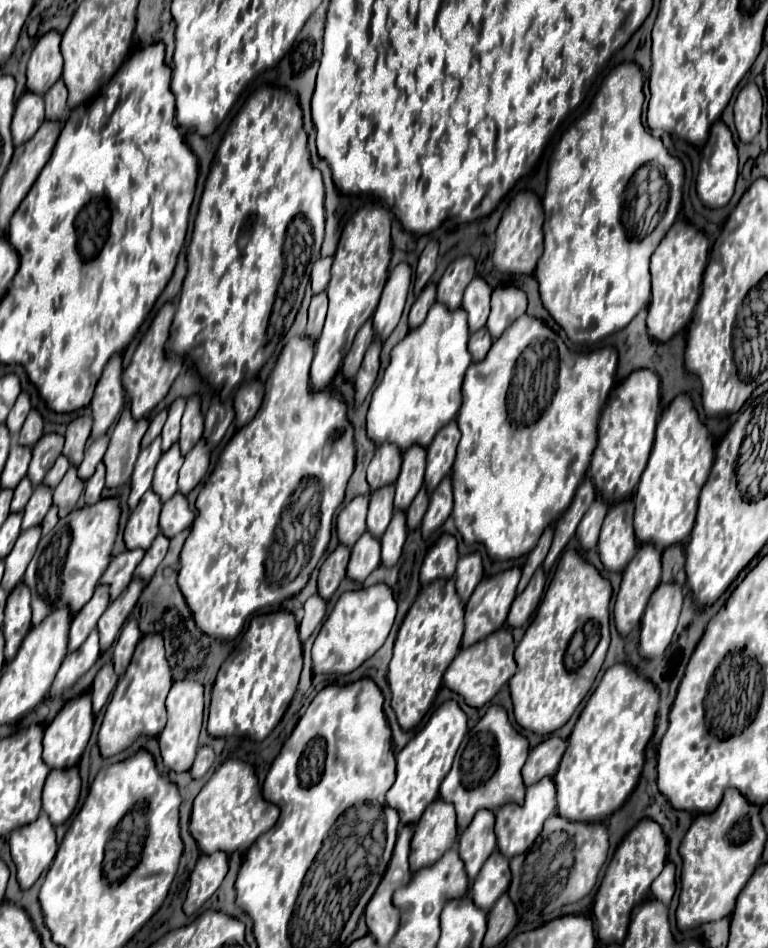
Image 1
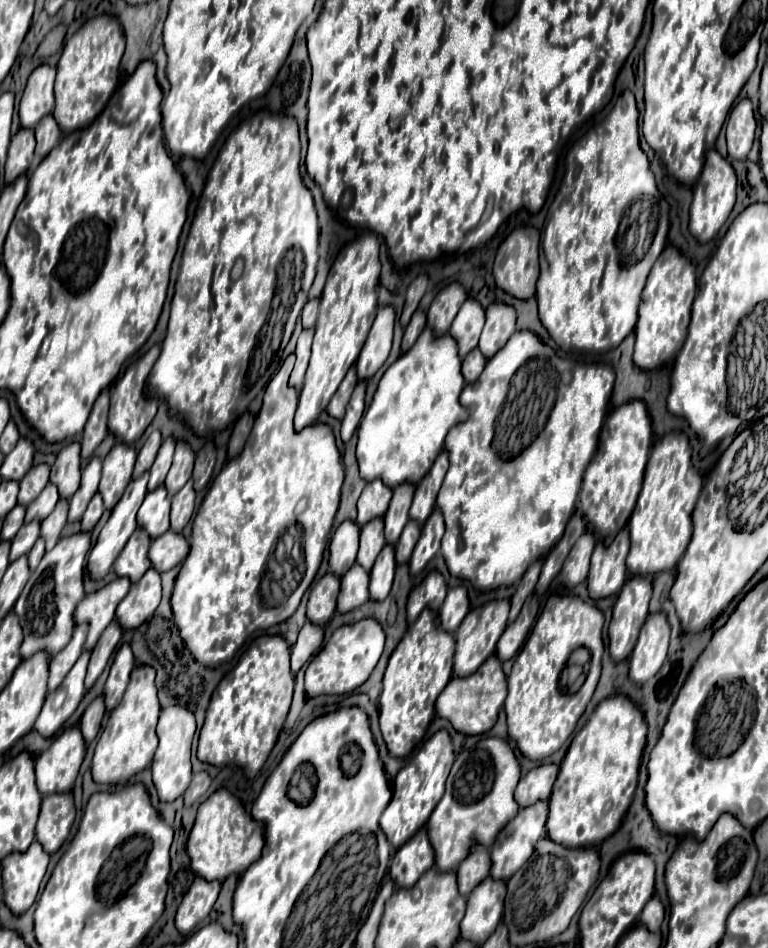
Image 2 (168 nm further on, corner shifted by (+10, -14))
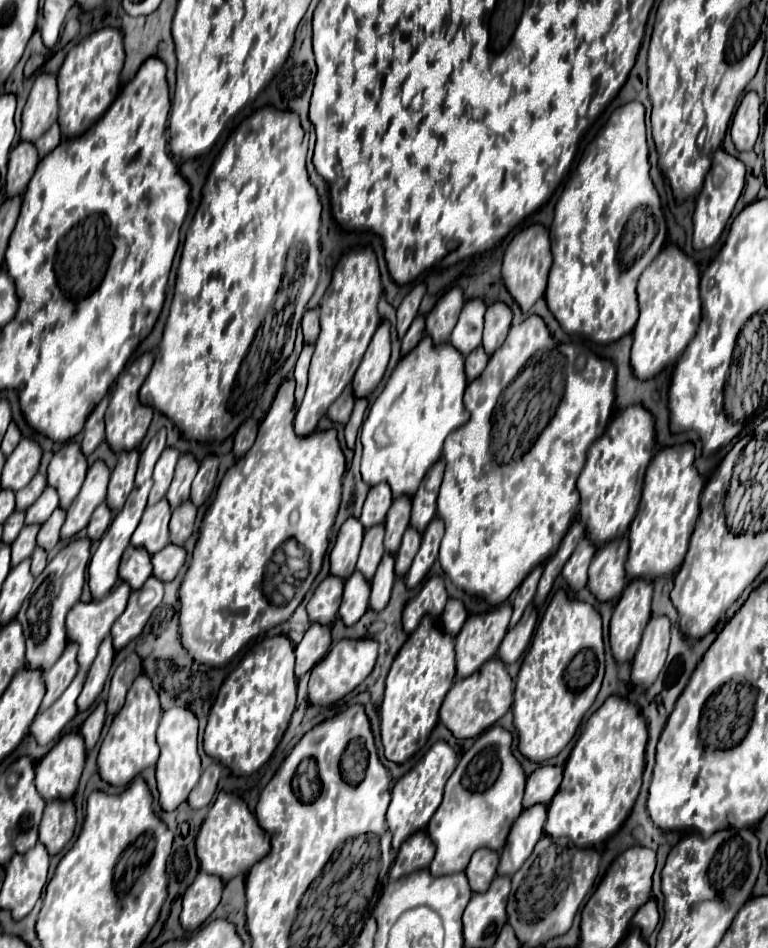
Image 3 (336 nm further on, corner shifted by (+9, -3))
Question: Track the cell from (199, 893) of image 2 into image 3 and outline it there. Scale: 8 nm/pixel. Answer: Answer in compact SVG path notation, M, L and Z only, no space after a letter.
M200 871L194 883L186 889L182 899L180 923L186 931L194 931L204 923L204 919L216 909L222 895L222 879Z

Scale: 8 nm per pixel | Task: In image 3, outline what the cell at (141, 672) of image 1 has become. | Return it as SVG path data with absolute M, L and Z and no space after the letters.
M140 673L132 687L128 689L124 707L116 713L98 753L98 773L104 781L124 787L128 785L142 769L154 767L158 761L158 745L156 745L156 729L160 721L162 709L158 701L158 693L152 687L152 681L146 673Z

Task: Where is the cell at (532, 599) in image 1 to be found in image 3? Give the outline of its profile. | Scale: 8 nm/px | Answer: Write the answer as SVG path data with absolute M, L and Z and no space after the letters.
M530 603L526 607L522 619L512 629L508 629L508 633L502 639L502 645L498 649L498 657L506 665L512 663L512 661L516 661L516 659L520 659L522 653L528 649L532 633L534 633L534 627L536 627L536 619L538 619L538 611L536 611L534 603Z

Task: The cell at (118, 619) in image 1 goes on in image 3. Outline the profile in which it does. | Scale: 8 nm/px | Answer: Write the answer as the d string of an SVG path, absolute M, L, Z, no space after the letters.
M108 635L102 641L100 649L98 649L98 655L96 655L96 659L94 659L94 663L92 663L92 667L88 671L88 679L84 683L84 689L82 689L82 693L78 697L78 709L80 711L88 709L92 705L92 701L100 695L100 691L104 687L104 681L106 681L106 677L110 673L112 659L114 659L114 645L112 645L112 637Z

